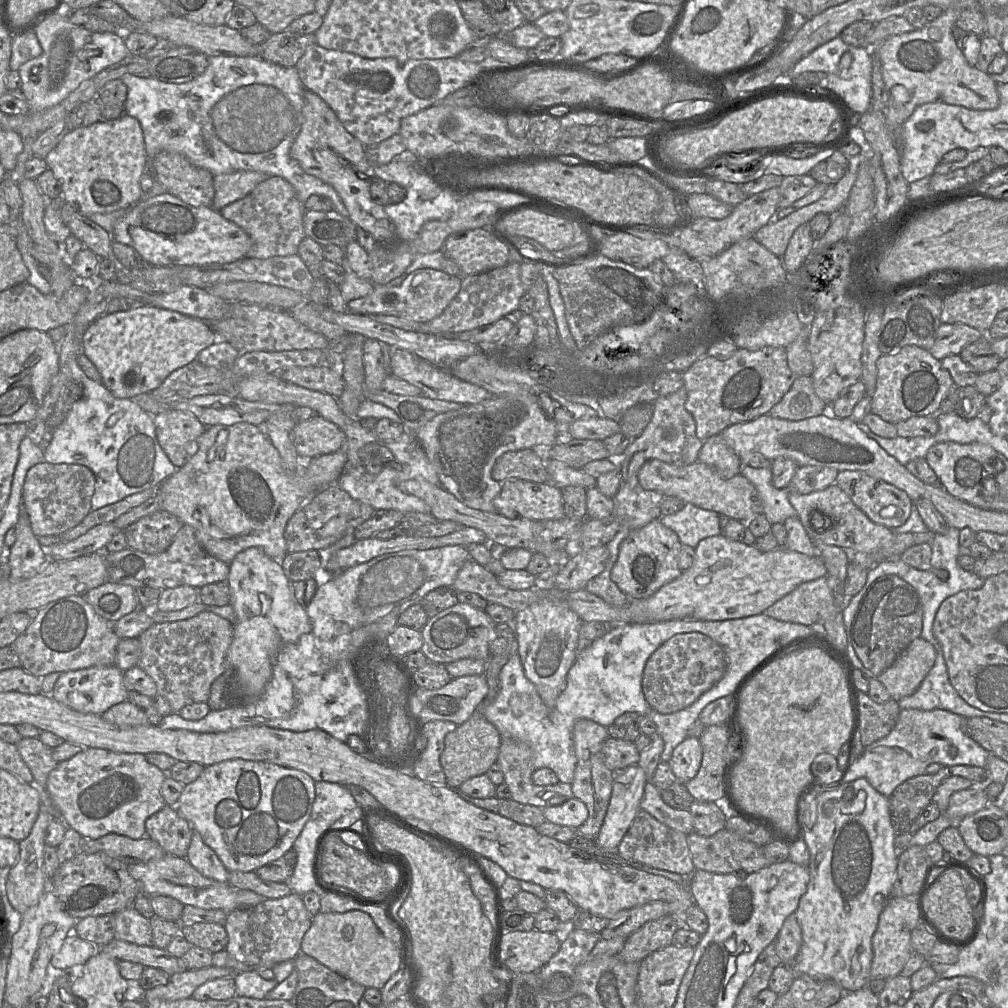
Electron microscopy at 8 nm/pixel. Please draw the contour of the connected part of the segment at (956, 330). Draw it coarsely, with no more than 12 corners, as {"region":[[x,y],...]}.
{"region":[[941,323],[929,352],[941,361],[987,334],[963,323]]}

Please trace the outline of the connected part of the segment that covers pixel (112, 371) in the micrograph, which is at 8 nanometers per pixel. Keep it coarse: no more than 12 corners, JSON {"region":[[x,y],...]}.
{"region":[[152,305],[107,313],[81,351],[114,397],[158,388],[217,334]]}

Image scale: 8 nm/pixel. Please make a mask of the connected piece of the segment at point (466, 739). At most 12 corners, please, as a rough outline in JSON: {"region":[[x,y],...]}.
{"region":[[481,706],[445,737],[440,763],[458,789],[496,763],[501,735]]}

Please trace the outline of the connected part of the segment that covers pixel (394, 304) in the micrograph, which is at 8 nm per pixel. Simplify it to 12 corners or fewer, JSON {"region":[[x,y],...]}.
{"region":[[430,268],[347,303],[359,315],[440,316],[462,276]]}

